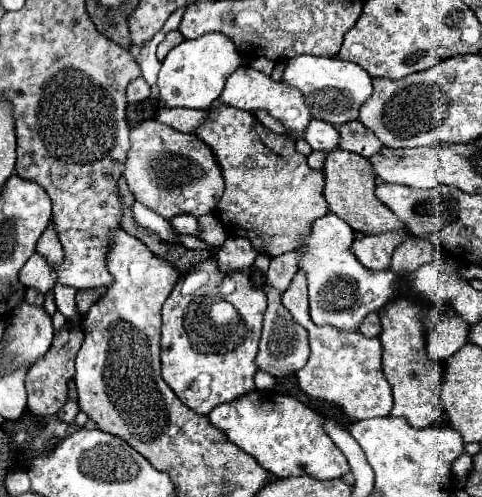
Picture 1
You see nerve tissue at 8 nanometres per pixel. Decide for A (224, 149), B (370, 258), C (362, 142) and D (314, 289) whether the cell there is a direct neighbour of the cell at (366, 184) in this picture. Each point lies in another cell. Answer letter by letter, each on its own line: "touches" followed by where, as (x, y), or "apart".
A: touches (323, 190)
B: touches (385, 231)
C: touches (353, 152)
D: touches (342, 219)

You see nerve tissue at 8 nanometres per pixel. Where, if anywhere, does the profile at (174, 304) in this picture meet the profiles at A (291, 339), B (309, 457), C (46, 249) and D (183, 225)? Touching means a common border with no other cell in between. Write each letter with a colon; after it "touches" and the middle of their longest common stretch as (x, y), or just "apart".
A: touches (262, 328)
B: touches (231, 400)
C: apart
D: apart

